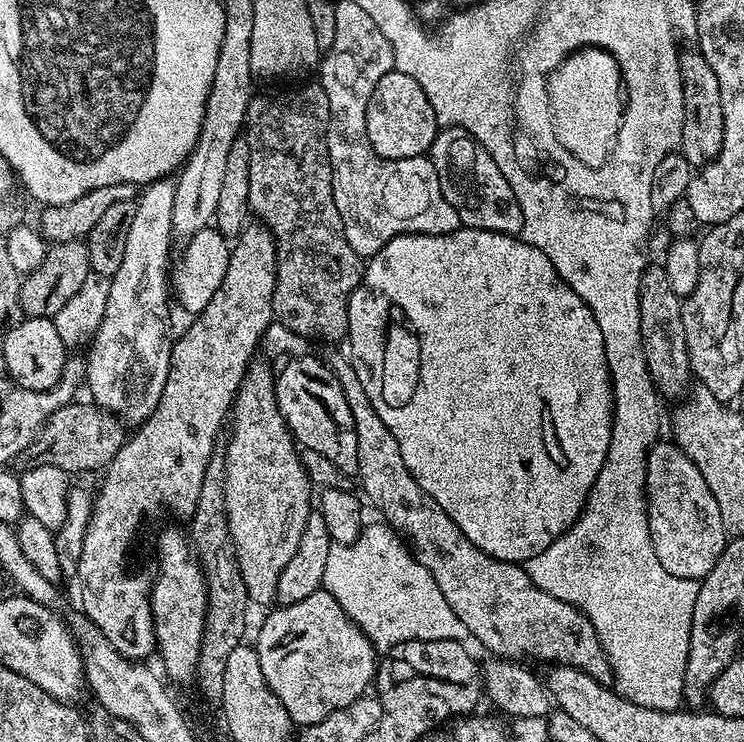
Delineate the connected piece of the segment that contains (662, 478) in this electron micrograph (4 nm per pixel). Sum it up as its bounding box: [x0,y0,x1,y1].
[646,442,726,582]

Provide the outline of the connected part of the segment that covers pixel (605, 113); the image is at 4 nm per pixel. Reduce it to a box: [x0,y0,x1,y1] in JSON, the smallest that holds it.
[548,46,626,164]

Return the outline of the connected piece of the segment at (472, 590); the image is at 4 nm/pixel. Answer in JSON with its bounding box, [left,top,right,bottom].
[326,351,614,685]

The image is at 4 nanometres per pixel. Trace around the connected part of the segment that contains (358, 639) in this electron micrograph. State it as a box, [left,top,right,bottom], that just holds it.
[254,591,378,726]

